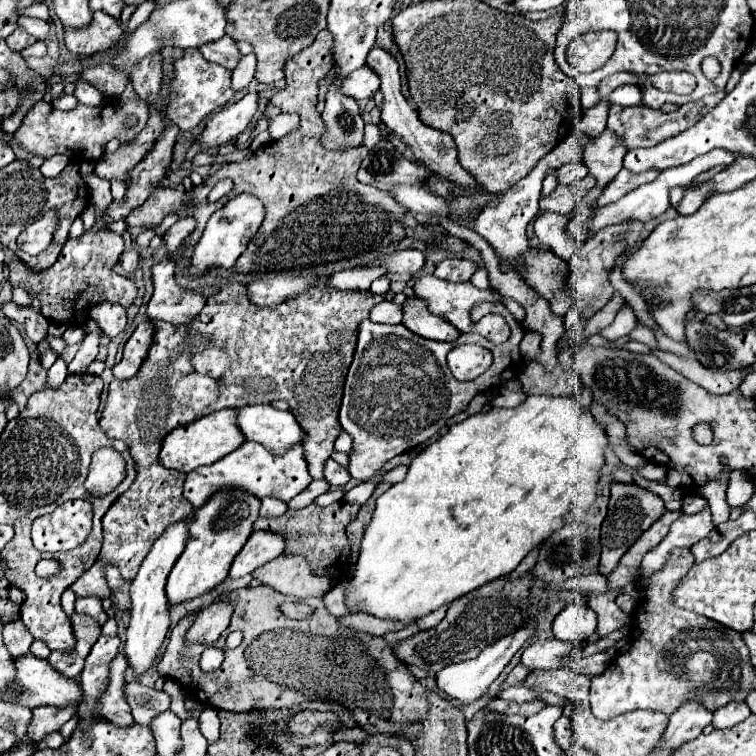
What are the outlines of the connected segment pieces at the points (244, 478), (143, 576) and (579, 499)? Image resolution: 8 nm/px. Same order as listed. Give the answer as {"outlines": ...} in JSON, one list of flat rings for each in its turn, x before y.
{"outlines":[[[244,442,232,454,220,458,220,462,192,470,184,482,184,496,186,496,186,500,190,500,190,504,194,508,204,506,214,494,218,494,220,490,226,490,226,488,246,490,248,494,252,494,260,500,266,496,272,496,282,502,288,502,296,494,300,494,306,486,308,486,308,468,306,468,306,460,304,460,300,446,292,448,284,456,272,456,264,446,260,446,256,442]],[[190,514,186,520,178,520,172,526,168,526,162,536,152,544,152,550,148,552,148,556,144,558,136,578,132,580,130,586,130,596,132,596,132,608,130,608,130,624,128,624,128,632,126,632,126,656,130,666,134,668,134,672,140,676,142,672,146,672,152,664,154,658,164,642,164,636,168,632,170,626,170,616,168,616,168,602,166,602,166,592,164,592,164,584,166,578,172,570,172,566,176,564,176,560,180,558,180,554,186,548,188,542,188,524,192,522]],[[528,396,516,408,490,408,488,412,478,412,474,416,468,416,464,422,450,426,444,436,440,436,436,442,426,446,412,460,406,478,390,486,390,490,378,498,376,510,372,514,372,522,364,530,360,556,354,568,354,578,350,580,350,588,346,592,348,606,352,610,362,610,378,618,394,618,394,620,410,622,422,618,424,614,430,614,442,604,460,598,462,594,468,594,500,576,510,574,522,562,522,558,528,552,532,552,536,546,546,542,552,536,552,532,560,530,564,524,572,520,580,520,580,516,584,516,584,512,592,508,592,504,598,498,606,446,608,446,608,434,604,430,604,424,594,418,590,408,584,410,574,396]]]}

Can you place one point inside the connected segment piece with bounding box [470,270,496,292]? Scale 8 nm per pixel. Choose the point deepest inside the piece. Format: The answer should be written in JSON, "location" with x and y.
{"location":[480,279]}

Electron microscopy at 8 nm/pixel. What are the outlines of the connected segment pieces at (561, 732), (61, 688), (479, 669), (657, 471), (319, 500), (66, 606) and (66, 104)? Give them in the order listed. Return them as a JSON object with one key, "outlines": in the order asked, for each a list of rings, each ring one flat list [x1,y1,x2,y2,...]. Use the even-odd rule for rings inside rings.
{"outlines":[[[566,716,556,720,556,724,554,724,554,736,556,736,556,744,562,750,568,750,574,744,574,740,572,740,572,726,570,726,570,720]],[[32,654,16,658,16,682,12,682,10,690,4,694,4,700,10,700,14,704,22,704,22,706,28,706,28,708,78,706,80,698,82,698,82,692,80,692,80,684,76,680,60,676,46,660,40,660]],[[532,616,532,618,526,620,516,632,512,632,512,634,508,634,508,636,496,640,496,642,490,644,488,648,484,648,478,658,466,660,466,662,460,662,460,664,450,664,450,666,442,668,442,670,436,674,436,680,438,680,440,690,442,690,446,696,456,698,456,700,466,702,466,704,478,700,478,698,490,688,490,684,498,678,498,674,504,670,504,666,512,660,512,656,524,646,524,642,534,636,534,632,536,632,536,618]],[[648,464,640,476,644,476,646,480,664,480,666,478,666,470,660,468,660,464]],[[329,490,315,499,315,503,319,506,328,506,334,502,341,502,345,492,341,490]],[[66,589,61,596,61,606,64,612,70,617,74,613,74,602,76,596,71,589]],[[65,94,63,97,58,98,51,102,54,108,60,110,71,110,74,109,77,105,78,101,76,97,72,95]]]}

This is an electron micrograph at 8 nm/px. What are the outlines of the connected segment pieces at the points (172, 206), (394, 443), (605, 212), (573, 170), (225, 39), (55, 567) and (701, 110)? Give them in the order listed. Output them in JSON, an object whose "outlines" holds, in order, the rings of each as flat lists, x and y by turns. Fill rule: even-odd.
{"outlines":[[[328,30,318,32,312,46,304,48,300,54,288,60,284,68,286,86,270,98,272,104,280,104,284,114,294,112,300,116,300,126,294,132,280,138,278,142,268,142,268,146,258,150,250,160,222,166,202,186,194,186,190,194,184,188,152,188,148,200,134,208,132,214,128,214,128,226,150,228,158,226,170,212,178,212,180,216,192,214,198,226,194,236,188,238,188,246,194,246,200,240,210,214,216,212,228,198,242,192,254,194,264,202,266,218,258,234,248,242,246,252,232,268,232,272,244,274,258,270,318,266,336,260,354,260,364,264,376,256,382,256,386,252,384,248,390,244,402,240,404,228,400,226,400,218,406,210,398,206,388,192,362,184,356,178,358,168,369,154,368,148,362,145,345,151,328,151,320,144,320,136,324,134,324,120,316,112,316,96,318,80,322,80,334,66,330,48,332,34],[222,178,230,178,234,188,218,202,208,202,208,192],[186,196,190,196,192,206,186,206]],[[476,304,470,317,473,322,482,316,496,312,510,326,510,338,504,344,492,344,488,338,476,333,463,333,452,344,440,344,416,336,406,326,396,324,376,324,364,320,358,326,358,344,354,352,354,360,344,384,344,398,340,408,340,424,352,436,354,444,350,450,350,474,352,478,366,482,394,456,416,448,424,440,438,434,446,420,466,410,468,402,482,390,492,386,500,386,508,378,516,378,516,368,523,367,524,362,518,344,524,336,524,328,516,322,516,318,500,304],[460,344,478,344,492,350,494,362,484,372,484,378,476,378,470,382,458,382,450,378,450,370,446,364,446,354,450,348]],[[716,148,716,150,712,150,712,152,704,154,704,156,694,158,692,162,688,162,688,164,684,164,684,166,668,168,668,170,660,172,660,176,658,176,654,182,644,184,644,186,640,186,640,188,628,192,622,200,618,200,618,202,614,202,614,204,608,204,608,206,600,206,600,208,596,210,594,218,592,218,586,226,576,226,576,228,572,226,570,232,572,232,572,236,576,238,576,242,582,244,582,242,586,242,594,232,598,232,600,228,604,228,604,226,608,226,608,224,614,224,614,222,620,222,620,220,644,220,644,222,646,222,646,220,650,220,650,218,656,218,656,216,664,214,666,208,670,206,670,190,672,190,674,186,688,188,690,182,692,182,698,174,702,174,702,172,714,168,714,166,730,166,730,164,734,162,734,158,736,158,736,156,732,156,732,152,724,152,724,148]],[[572,162,572,164,564,164,558,170,558,182,560,184,570,184,574,180,582,180,588,174,588,166,584,162]],[[222,36,220,40,214,40,214,44,202,44,198,50,202,52,202,56,206,60,222,64,224,68,230,68,230,70,236,68,238,60,242,56,236,48,236,42,230,40,230,36]],[[44,558,36,566,36,574,42,578,52,578,52,576,60,574,60,570,62,570,62,564,56,558]],[[724,92,710,94,710,96,704,96,704,100,688,102,684,106,680,106,676,112,668,112,668,114,662,112,662,110,646,108,646,106,630,106,630,108,624,108,624,106,612,104,610,106,610,114,608,114,608,130,616,132,616,136,624,142,624,146,628,150,650,148,650,146,656,146,656,144,664,142,666,138,672,138,672,136,684,132,692,124,696,124,696,120,700,120,700,116,708,114,722,98,724,98]]]}

